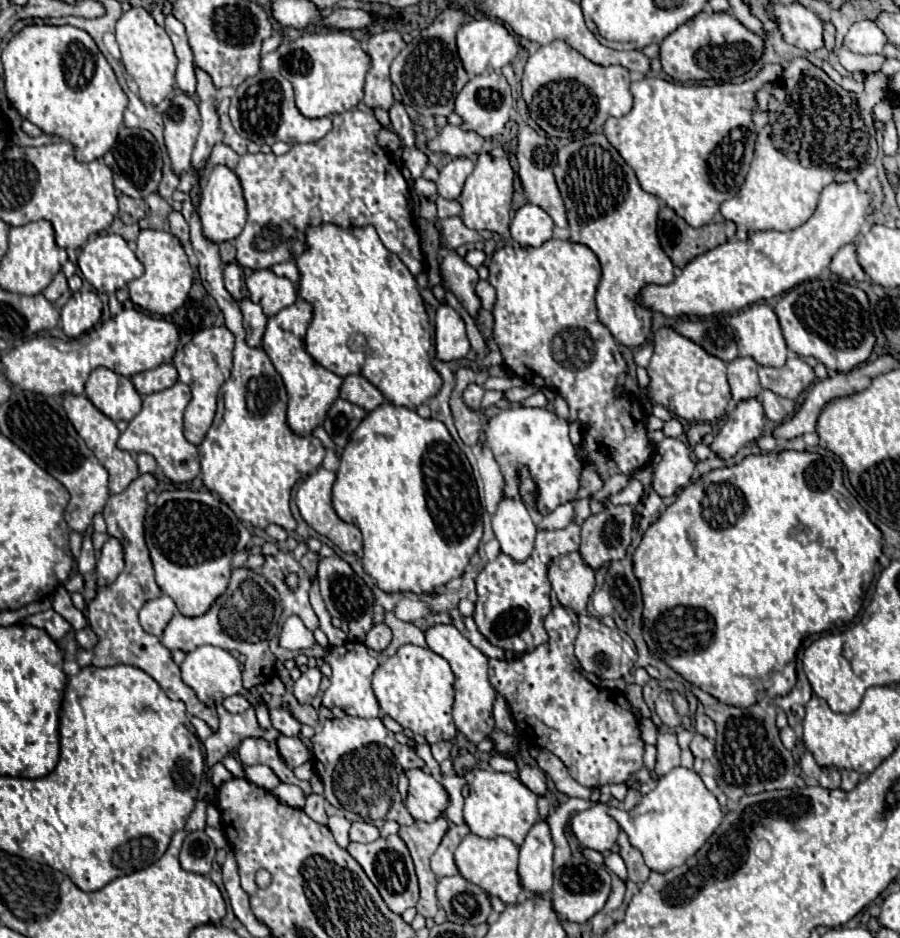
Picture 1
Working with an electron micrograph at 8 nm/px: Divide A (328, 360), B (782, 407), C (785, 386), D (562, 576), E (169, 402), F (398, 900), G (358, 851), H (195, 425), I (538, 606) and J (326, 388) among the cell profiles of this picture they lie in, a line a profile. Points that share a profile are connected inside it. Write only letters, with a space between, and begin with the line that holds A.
A
B
C
D
E
F G
H
I
J

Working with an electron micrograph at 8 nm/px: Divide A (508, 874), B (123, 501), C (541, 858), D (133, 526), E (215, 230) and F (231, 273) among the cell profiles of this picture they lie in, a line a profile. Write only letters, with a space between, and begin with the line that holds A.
A
B D
C
E
F

